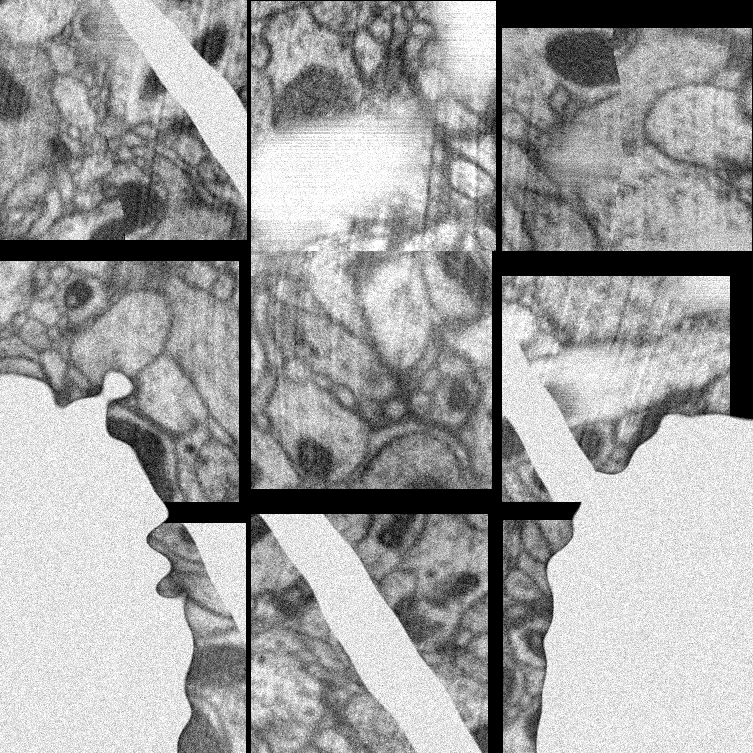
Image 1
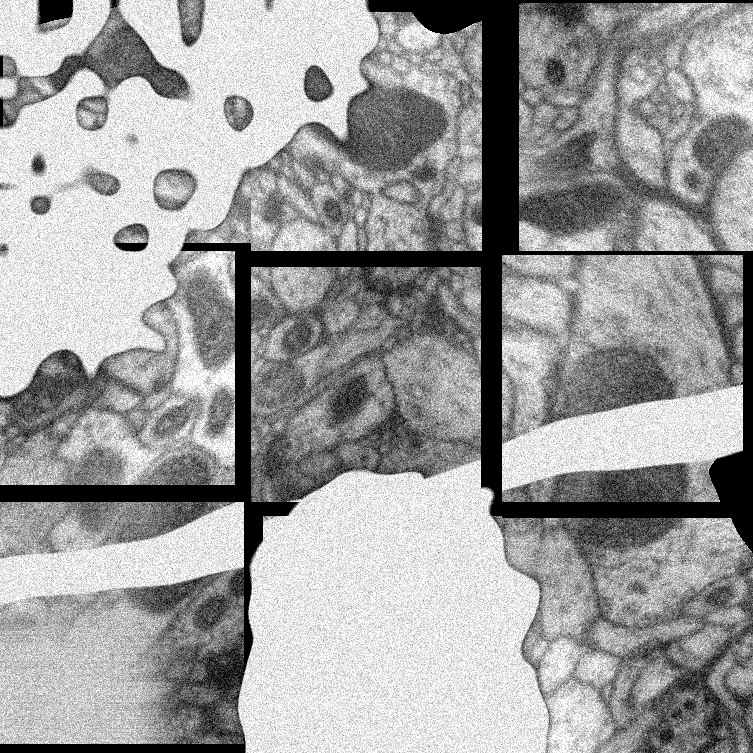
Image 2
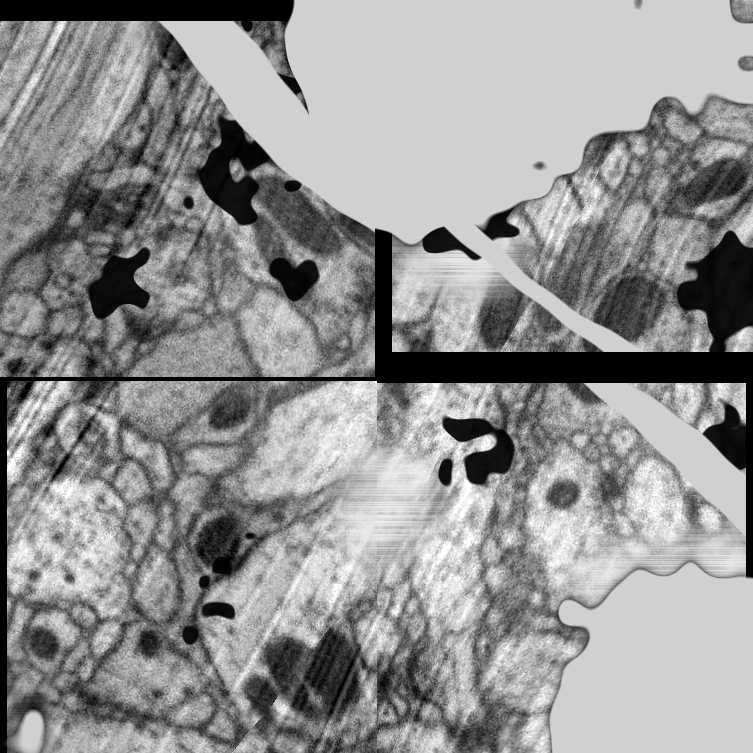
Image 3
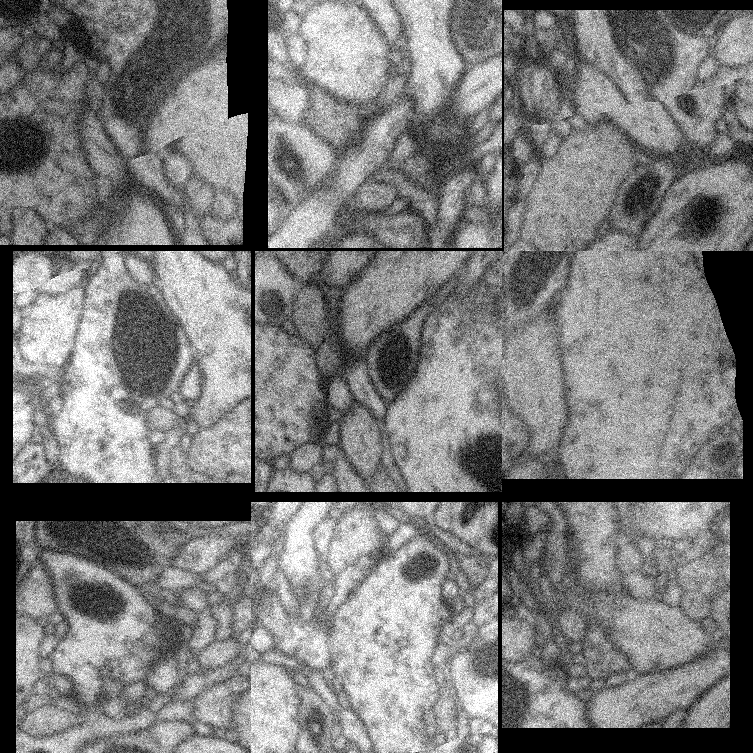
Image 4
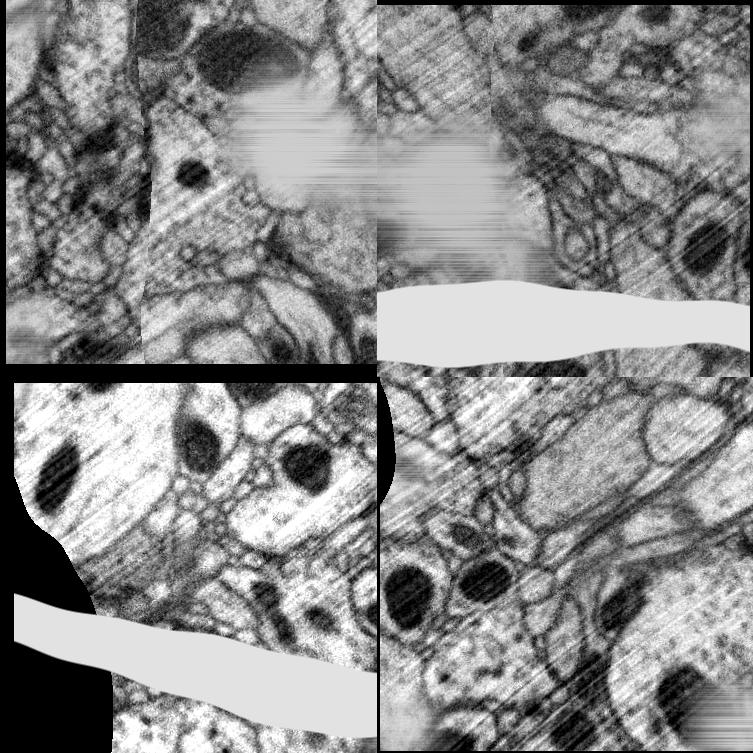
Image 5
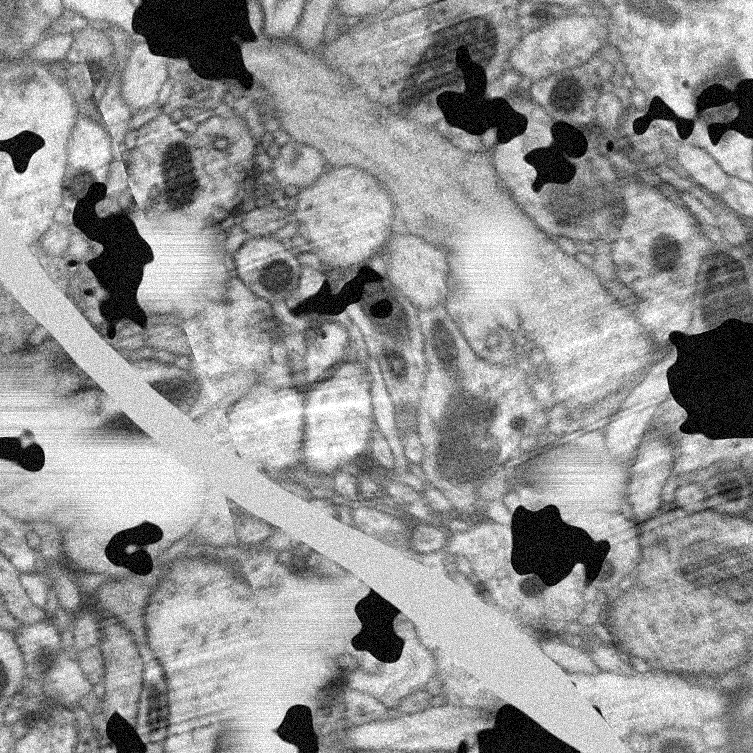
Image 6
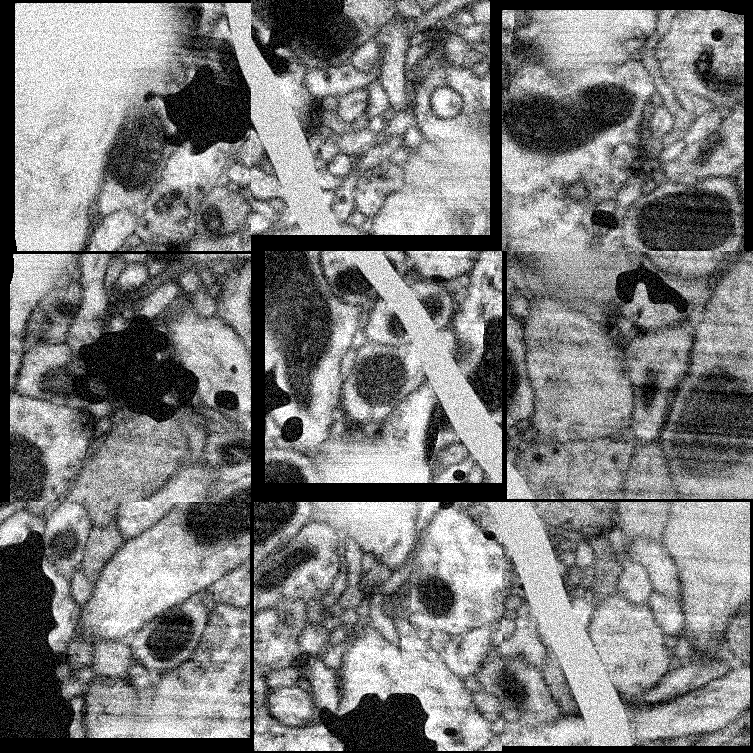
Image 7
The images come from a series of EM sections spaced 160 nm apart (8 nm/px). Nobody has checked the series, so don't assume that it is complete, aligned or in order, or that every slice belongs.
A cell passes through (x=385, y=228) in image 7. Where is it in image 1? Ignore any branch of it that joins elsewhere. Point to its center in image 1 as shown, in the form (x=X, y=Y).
(x=117, y=345)

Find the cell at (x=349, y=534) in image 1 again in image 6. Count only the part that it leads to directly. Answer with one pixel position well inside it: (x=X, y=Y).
(x=338, y=418)

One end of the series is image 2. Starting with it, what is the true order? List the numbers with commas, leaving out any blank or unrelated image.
2, 7, 4, 3, 5, 6, 1

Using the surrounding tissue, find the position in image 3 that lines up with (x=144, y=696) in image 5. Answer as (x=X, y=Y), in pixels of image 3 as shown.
(x=128, y=235)

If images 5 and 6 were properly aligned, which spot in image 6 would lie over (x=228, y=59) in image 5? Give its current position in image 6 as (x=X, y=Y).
(x=530, y=472)

